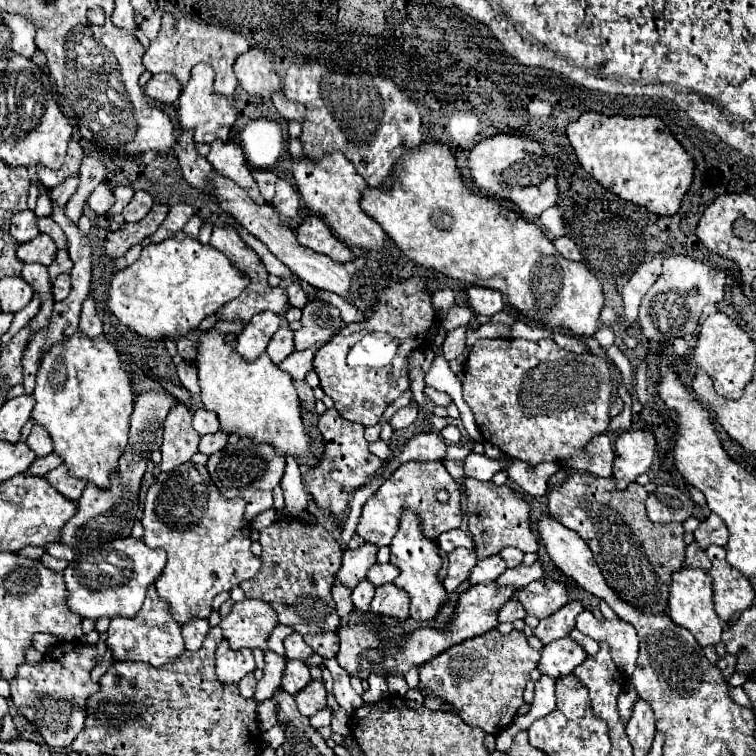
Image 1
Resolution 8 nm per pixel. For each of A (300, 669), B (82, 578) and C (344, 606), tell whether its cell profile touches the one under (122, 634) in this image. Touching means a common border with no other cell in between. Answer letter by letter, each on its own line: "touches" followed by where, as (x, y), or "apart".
A: apart
B: touches (139, 609)
C: apart

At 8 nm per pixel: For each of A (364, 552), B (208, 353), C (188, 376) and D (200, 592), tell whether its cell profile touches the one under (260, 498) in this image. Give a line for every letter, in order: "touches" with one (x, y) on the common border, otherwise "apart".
A: apart
B: touches (266, 443)
C: apart
D: touches (226, 496)

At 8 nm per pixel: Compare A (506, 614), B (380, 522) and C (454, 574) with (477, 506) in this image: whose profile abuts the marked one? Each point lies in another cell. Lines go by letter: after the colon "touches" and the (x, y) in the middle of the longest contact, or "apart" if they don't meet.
A: apart
B: touches (462, 506)
C: touches (475, 554)

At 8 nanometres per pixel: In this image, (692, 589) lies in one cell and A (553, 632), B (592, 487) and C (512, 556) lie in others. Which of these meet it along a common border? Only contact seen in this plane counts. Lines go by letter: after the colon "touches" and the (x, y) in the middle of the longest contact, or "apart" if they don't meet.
A: apart
B: touches (669, 588)
C: apart

